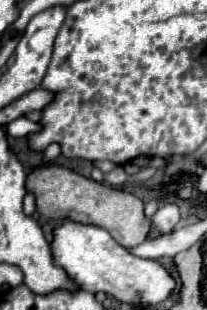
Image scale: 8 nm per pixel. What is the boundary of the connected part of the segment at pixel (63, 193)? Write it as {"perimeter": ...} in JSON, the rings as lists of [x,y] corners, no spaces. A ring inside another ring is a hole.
{"perimeter":[[[63,166],[35,168],[27,176],[27,190],[35,194],[37,212],[41,216],[45,214],[45,218],[51,218],[51,220],[71,218],[75,222],[83,222],[83,224],[87,222],[93,226],[101,226],[119,244],[125,242],[123,246],[127,246],[127,248],[145,242],[151,232],[151,218],[145,216],[145,212],[143,212],[145,206],[137,196],[133,196],[129,192],[121,192],[121,190],[105,186],[105,184],[97,184]]]}

